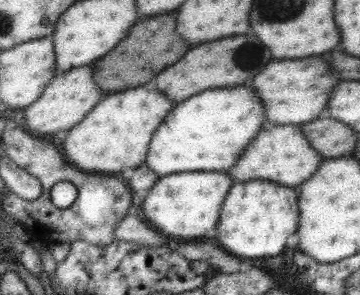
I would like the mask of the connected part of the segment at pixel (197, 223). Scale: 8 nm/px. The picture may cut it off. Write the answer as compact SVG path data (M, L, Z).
M214 171L182 172L162 176L150 189L150 194L142 204L142 212L138 213L158 232L170 236L174 241L214 238L222 202L232 188L233 182L230 174Z

